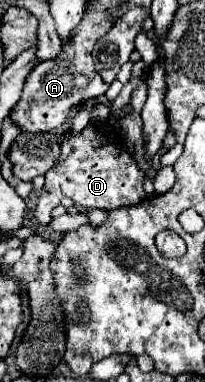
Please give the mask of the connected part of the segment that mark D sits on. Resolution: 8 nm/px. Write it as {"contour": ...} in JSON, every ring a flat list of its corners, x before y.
{"contour":[[90,124,78,136,66,138,64,144,60,146,60,156,54,168,46,172,46,184,40,192,34,216,40,224,48,224,52,218,50,212,62,202,62,198,72,198,80,210,84,208,108,210,108,208,132,206,146,196,142,182,144,174,136,166,132,154,124,146,116,144,108,132,100,132,94,128,94,124]]}

